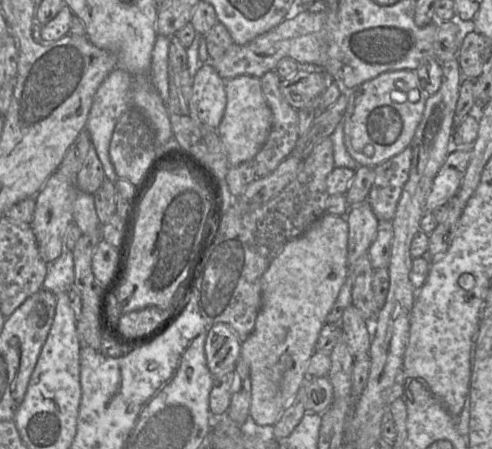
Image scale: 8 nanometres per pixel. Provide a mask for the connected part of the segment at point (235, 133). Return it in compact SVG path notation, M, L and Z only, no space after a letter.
M242 75L225 81L226 107L219 126L218 136L226 151L230 167L252 160L264 145L272 126L272 112L260 84L260 78Z

